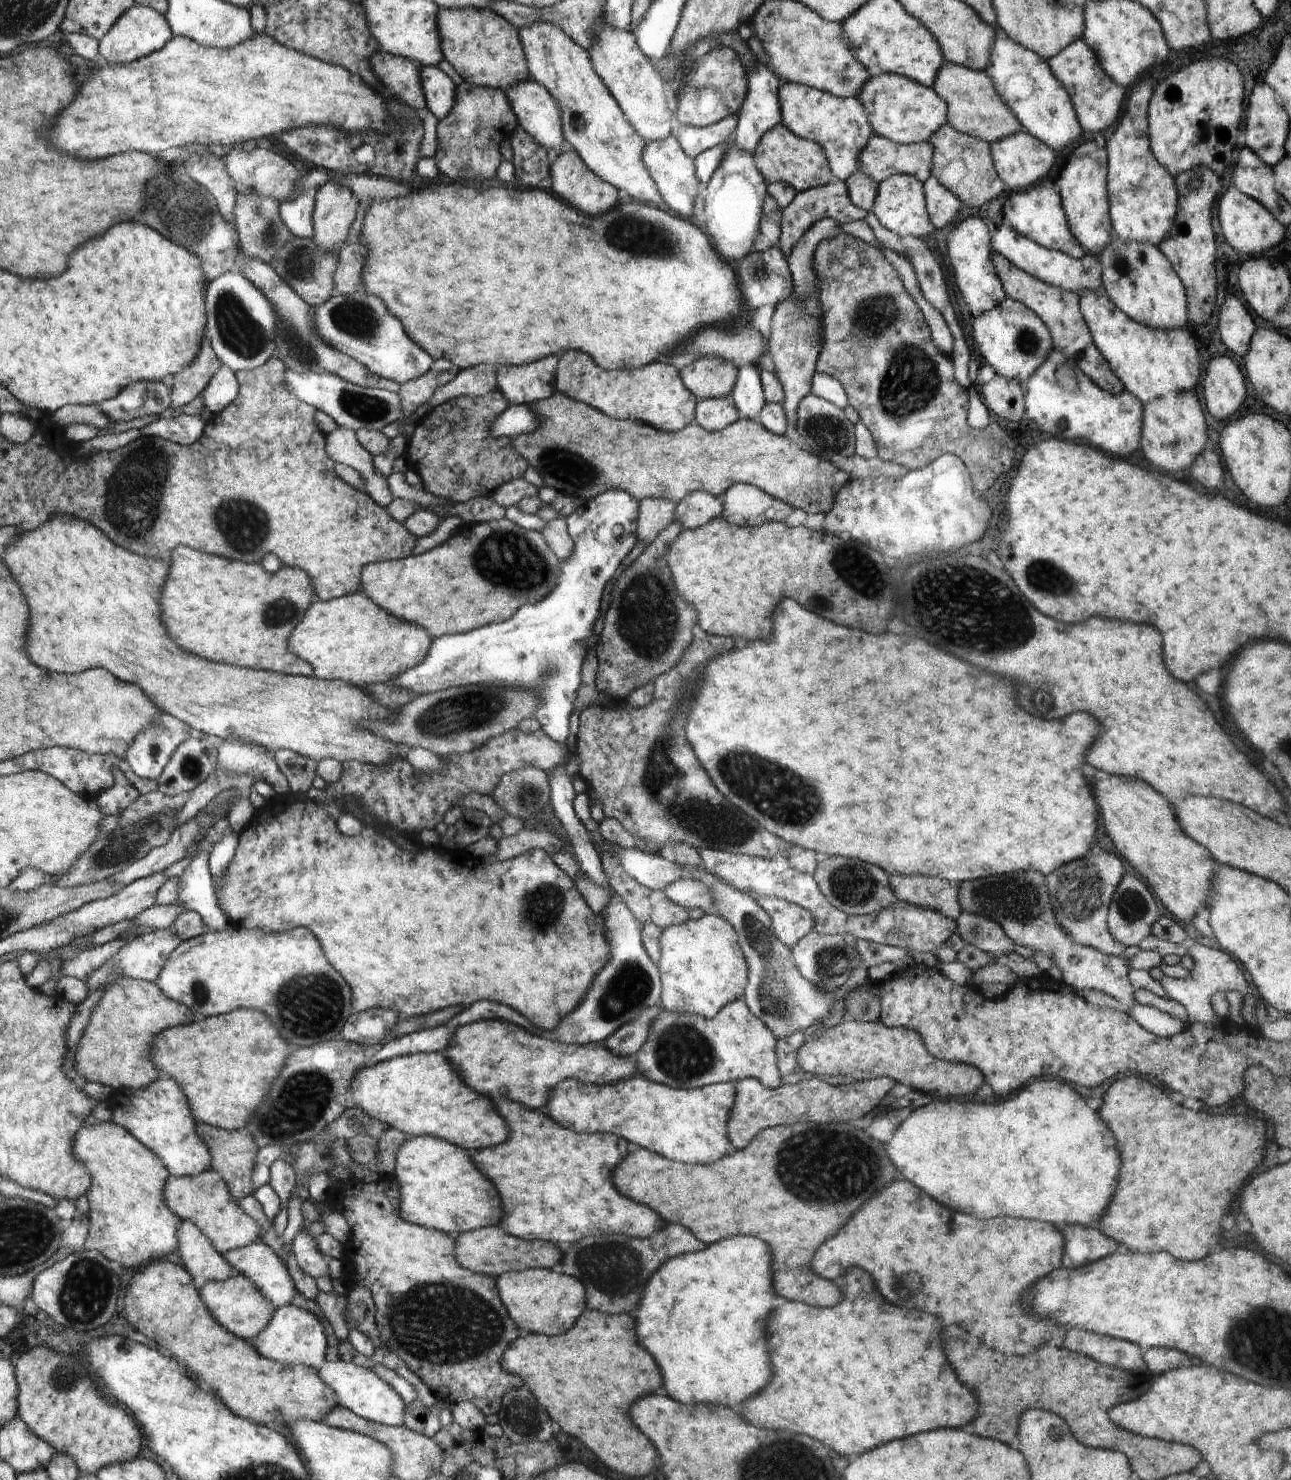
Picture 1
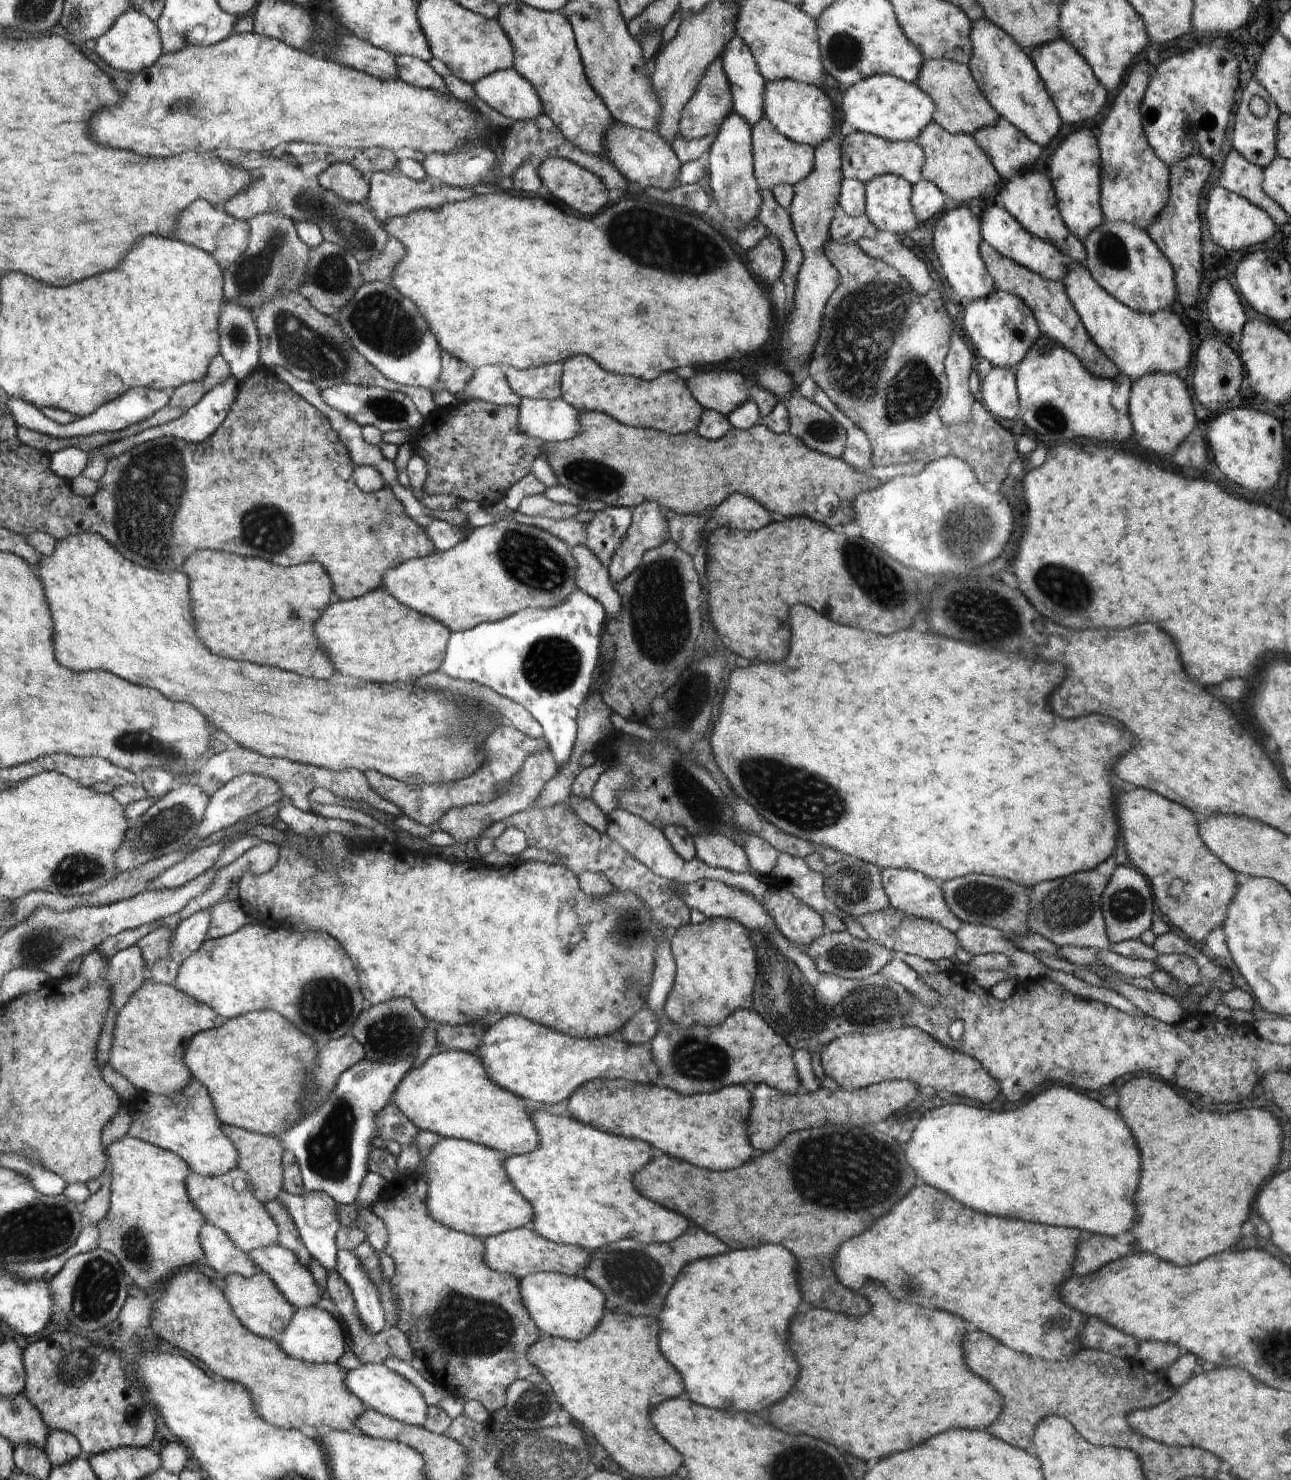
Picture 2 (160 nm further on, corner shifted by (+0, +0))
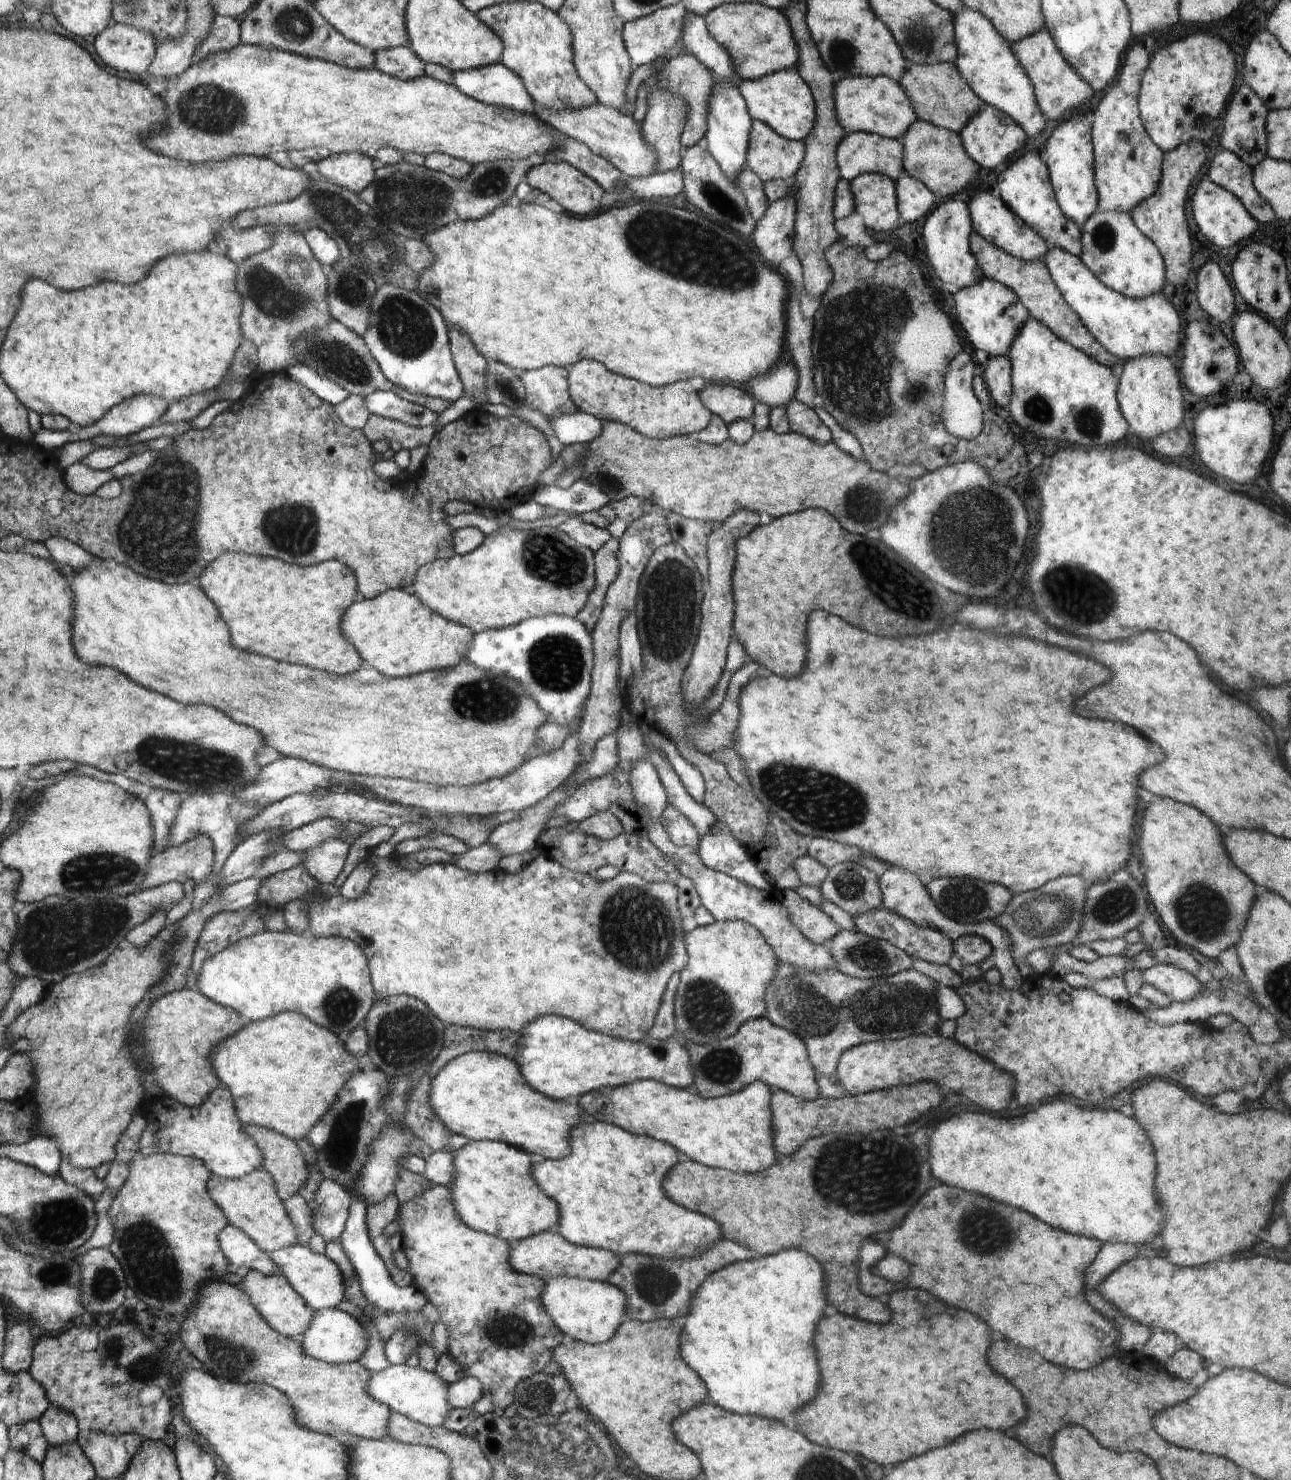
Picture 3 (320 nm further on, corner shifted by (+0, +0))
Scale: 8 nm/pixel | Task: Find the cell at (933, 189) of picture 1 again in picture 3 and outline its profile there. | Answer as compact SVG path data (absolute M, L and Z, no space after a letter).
M902 174L895 180L895 193L899 217L906 223L927 216L934 206L934 194L908 174Z

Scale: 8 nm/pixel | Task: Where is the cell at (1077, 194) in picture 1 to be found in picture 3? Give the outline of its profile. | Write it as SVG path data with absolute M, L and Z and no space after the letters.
M1074 115L1058 125L1047 138L1043 159L1049 170L1055 197L1066 218L1081 227L1099 208L1094 180L1093 124L1084 116Z

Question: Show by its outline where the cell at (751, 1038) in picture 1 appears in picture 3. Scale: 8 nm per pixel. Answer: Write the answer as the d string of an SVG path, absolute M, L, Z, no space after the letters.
M766 1017L747 1020L739 1031L728 1039L699 1045L686 1041L680 1032L673 1034L691 1054L695 1074L692 1090L702 1096L726 1096L741 1091L755 1080L762 1079L772 1090L782 1089L809 1101L821 1096L817 1083L818 1072L813 1067L805 1040L796 1033L776 1026Z

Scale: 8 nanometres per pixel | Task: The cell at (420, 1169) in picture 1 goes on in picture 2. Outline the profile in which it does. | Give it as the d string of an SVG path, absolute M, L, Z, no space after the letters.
M445 1137L427 1158L429 1212L444 1226L487 1239L503 1232L530 1226L533 1204L515 1187L505 1168L506 1154L469 1140Z

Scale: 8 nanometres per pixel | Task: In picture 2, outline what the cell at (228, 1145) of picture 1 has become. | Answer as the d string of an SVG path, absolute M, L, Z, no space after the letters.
M223 1124L223 1130L229 1139L238 1148L238 1168L247 1172L250 1176L250 1182L254 1184L255 1195L258 1196L263 1203L268 1204L276 1199L284 1190L283 1188L283 1144L279 1137L265 1135L259 1132L249 1131Z

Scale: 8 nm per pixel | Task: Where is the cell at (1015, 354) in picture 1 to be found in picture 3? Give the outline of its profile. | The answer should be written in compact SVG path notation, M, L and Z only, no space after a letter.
M982 277L976 284L953 289L952 298L954 298L958 320L967 332L970 342L976 349L984 350L990 357L1007 356L1018 329L1030 317L1014 291L986 277Z

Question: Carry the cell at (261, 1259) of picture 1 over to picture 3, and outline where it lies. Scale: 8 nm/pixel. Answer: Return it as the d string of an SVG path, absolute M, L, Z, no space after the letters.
M307 1244L284 1247L278 1251L272 1251L269 1255L282 1269L281 1273L290 1281L295 1291L302 1295L314 1310L336 1308L346 1301L346 1280L343 1272L329 1256L315 1253Z

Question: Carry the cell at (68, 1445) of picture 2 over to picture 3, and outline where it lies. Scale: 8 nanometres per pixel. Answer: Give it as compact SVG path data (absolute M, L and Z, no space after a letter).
M49 1405L38 1419L42 1434L49 1446L71 1443L77 1440L79 1424L77 1418L60 1407Z

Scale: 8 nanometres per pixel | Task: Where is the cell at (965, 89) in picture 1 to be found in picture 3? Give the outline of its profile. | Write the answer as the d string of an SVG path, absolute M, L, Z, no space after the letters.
M954 63L907 64L898 84L906 93L918 119L959 133L983 103L960 76Z

